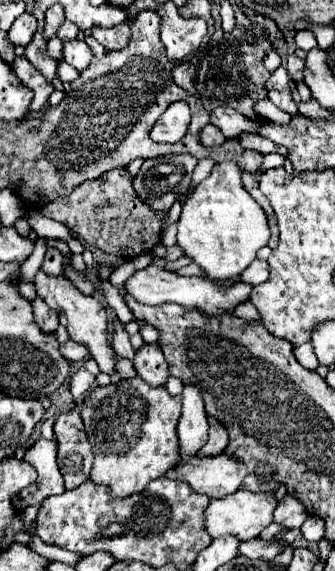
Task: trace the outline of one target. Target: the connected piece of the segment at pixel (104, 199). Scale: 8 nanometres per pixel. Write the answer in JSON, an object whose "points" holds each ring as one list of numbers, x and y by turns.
{"points":[[113,169,99,179,85,181,73,193,47,203,41,213,49,219,65,223,75,237,83,239,87,245,99,247,105,253,113,253,121,259,149,253,161,235,163,213,151,211,139,201,135,189,131,187,133,177,125,169]]}

